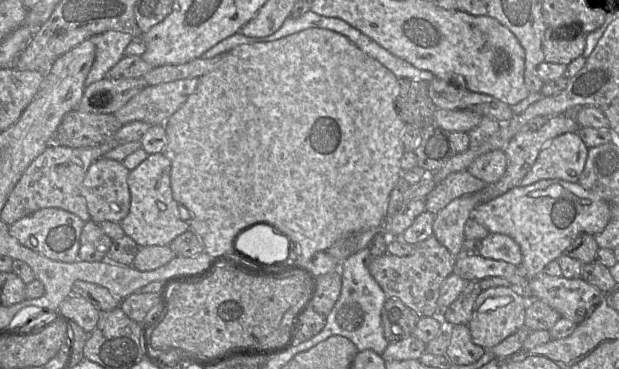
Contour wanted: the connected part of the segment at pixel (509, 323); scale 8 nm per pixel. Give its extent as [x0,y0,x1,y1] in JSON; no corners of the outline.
[468,287,529,350]

